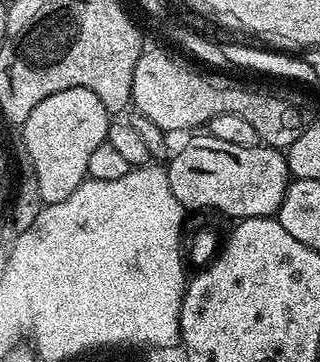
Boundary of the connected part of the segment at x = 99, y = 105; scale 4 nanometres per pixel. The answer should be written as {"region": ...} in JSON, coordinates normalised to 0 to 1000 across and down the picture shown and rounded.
{"region":[[[256,243],[184,249],[184,260],[134,271],[134,282],[97,304],[63,365],[78,384],[72,420],[94,431],[119,486],[138,566],[197,558],[197,547],[222,547],[222,536],[234,536],[244,514],[272,494],[272,448],[288,420],[331,395],[344,340],[347,315],[322,282],[309,282],[284,249]]]}

